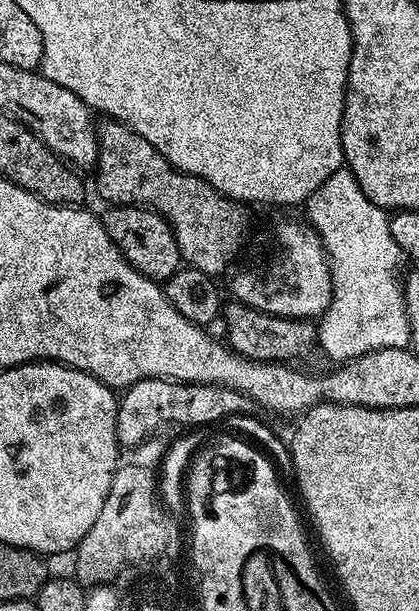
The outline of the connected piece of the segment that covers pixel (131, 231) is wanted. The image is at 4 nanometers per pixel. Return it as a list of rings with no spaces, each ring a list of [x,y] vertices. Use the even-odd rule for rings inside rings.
[[[117,204],[105,207],[105,209],[105,212],[102,212],[102,219],[106,234],[110,234],[114,246],[118,246],[120,253],[143,276],[163,282],[170,279],[180,269],[182,261],[174,230],[160,213],[152,211],[147,206],[135,204]]]

